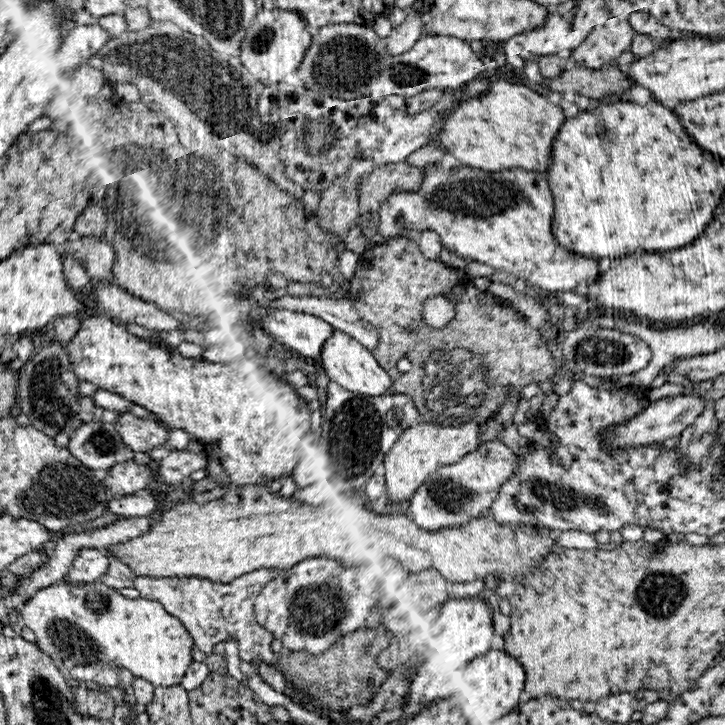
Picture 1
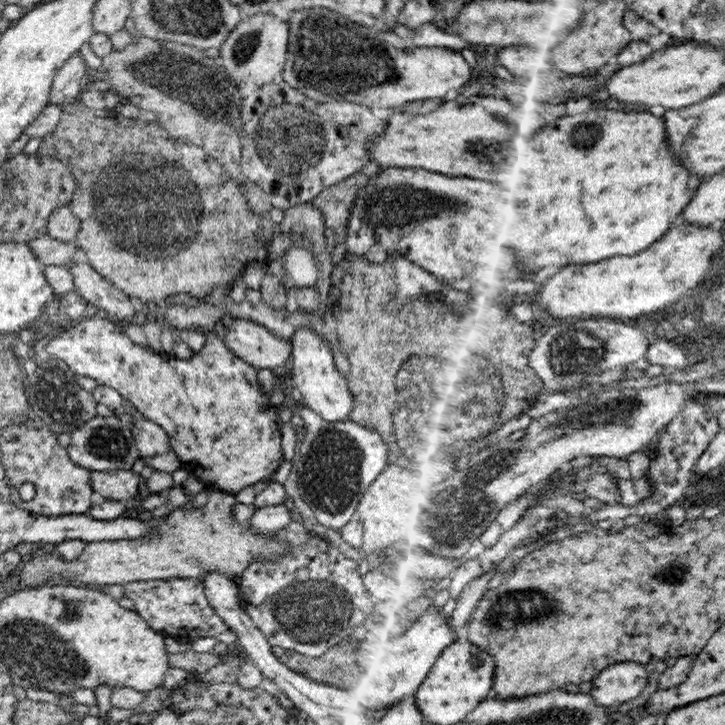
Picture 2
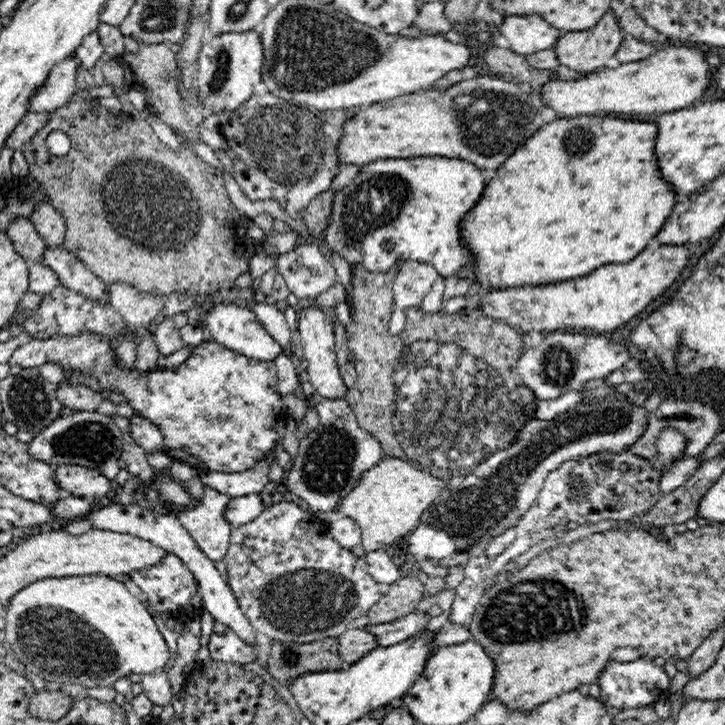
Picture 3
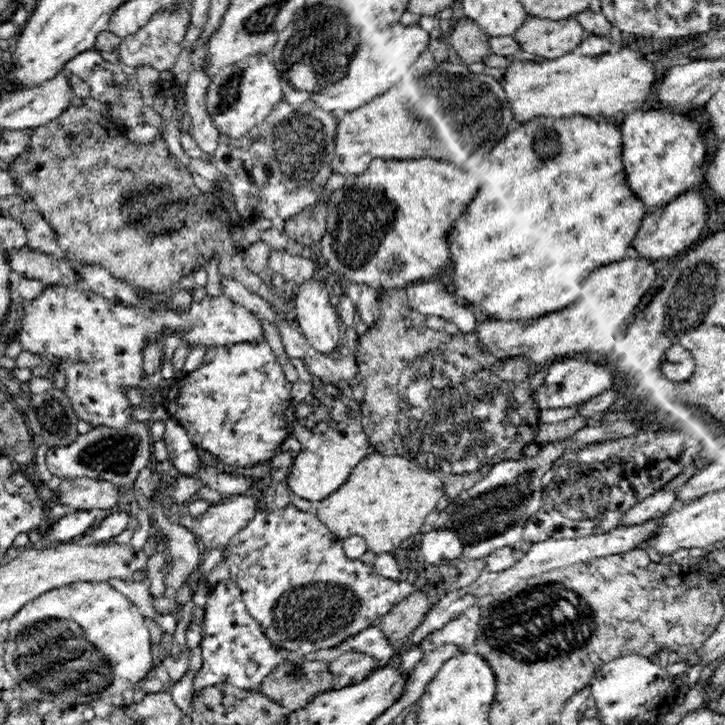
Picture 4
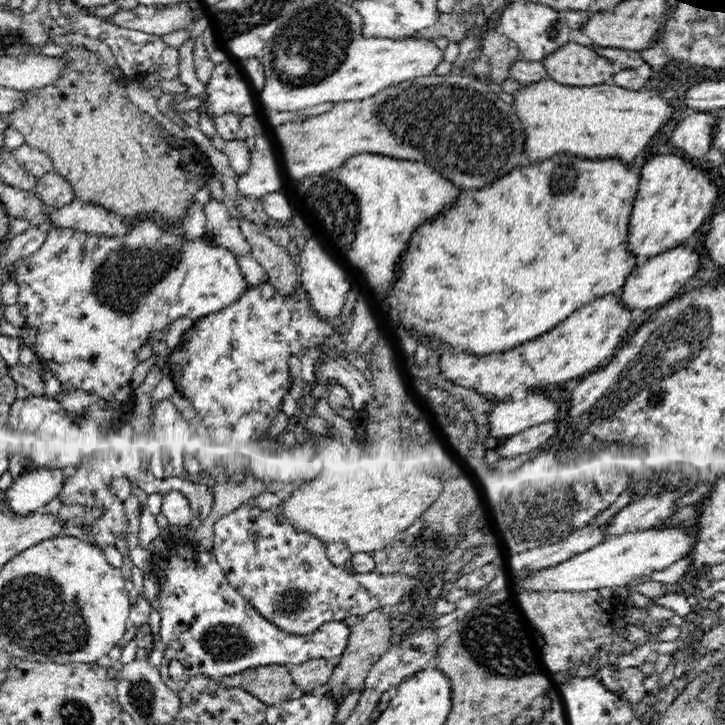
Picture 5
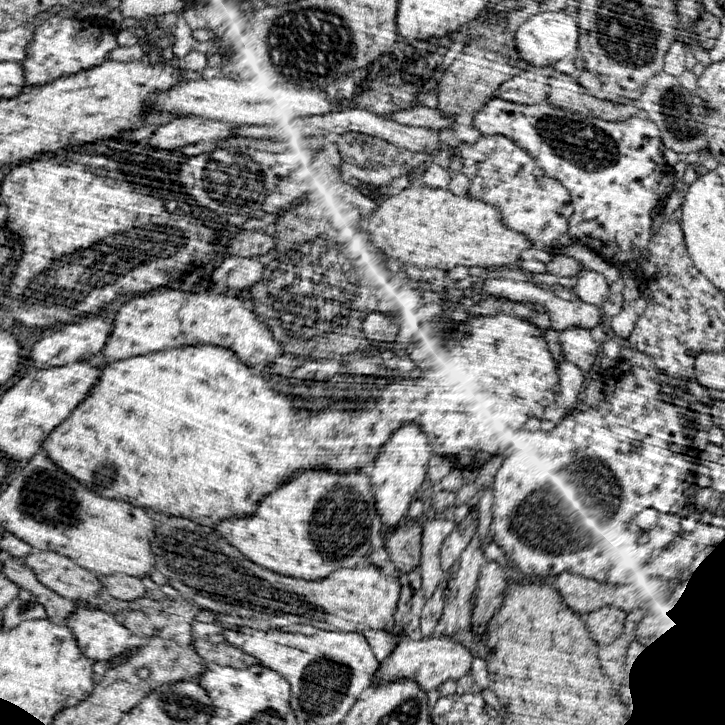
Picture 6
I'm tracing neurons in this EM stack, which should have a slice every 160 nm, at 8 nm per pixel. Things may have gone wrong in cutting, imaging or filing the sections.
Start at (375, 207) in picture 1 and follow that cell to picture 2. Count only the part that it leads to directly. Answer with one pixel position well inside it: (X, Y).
(335, 204)

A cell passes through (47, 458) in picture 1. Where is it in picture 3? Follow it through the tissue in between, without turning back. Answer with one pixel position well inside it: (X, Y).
(23, 476)

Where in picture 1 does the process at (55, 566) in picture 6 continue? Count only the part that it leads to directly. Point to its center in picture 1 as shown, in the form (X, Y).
(610, 34)

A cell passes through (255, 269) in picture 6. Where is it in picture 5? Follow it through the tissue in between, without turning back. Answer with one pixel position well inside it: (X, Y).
(508, 419)

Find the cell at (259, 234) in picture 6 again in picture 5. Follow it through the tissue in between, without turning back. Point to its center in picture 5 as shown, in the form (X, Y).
(531, 439)

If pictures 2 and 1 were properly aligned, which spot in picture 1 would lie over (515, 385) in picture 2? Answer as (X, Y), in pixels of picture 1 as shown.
(520, 379)

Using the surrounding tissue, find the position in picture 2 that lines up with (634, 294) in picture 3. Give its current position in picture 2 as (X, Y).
(640, 285)

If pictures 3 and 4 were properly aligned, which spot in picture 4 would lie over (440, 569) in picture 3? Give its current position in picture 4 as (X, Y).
(450, 573)

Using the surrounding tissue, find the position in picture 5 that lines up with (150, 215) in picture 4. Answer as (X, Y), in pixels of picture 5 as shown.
(170, 177)

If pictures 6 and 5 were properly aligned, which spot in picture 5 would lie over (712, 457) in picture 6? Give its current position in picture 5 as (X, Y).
(12, 368)

